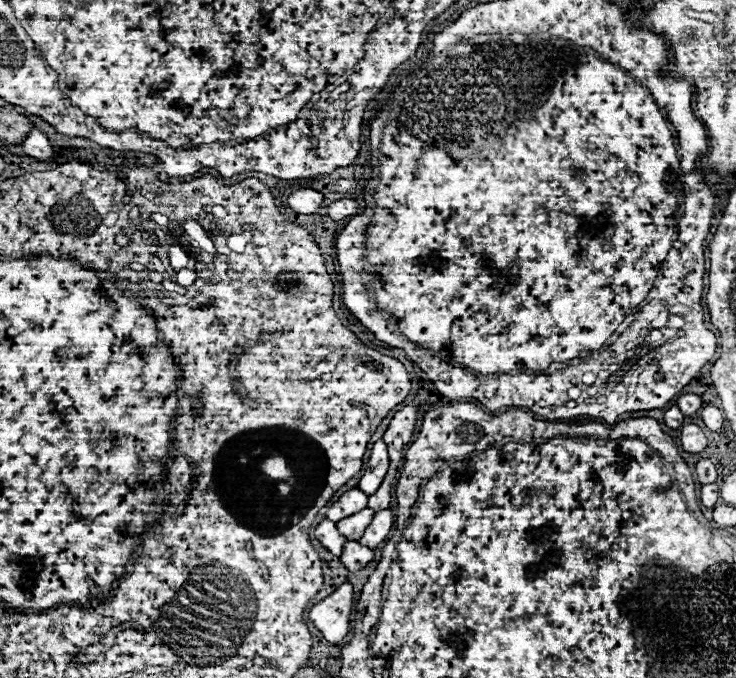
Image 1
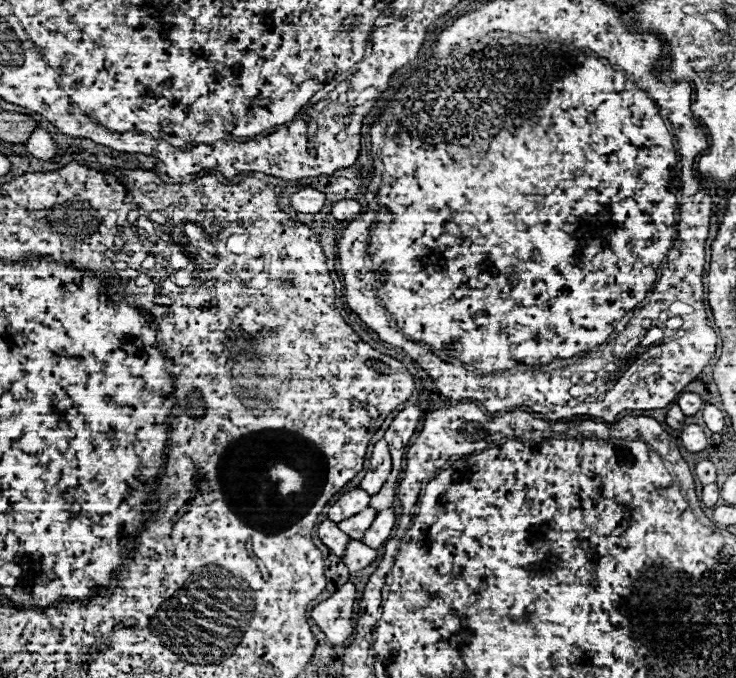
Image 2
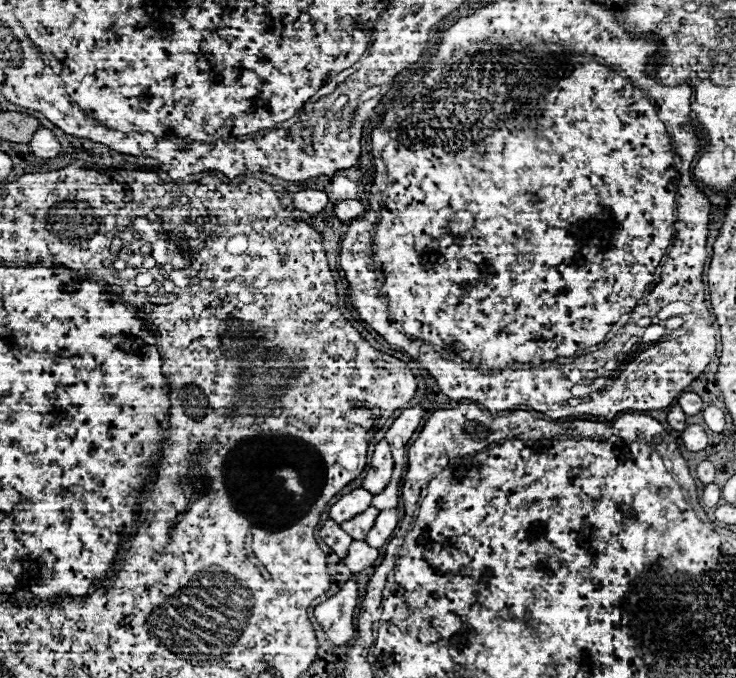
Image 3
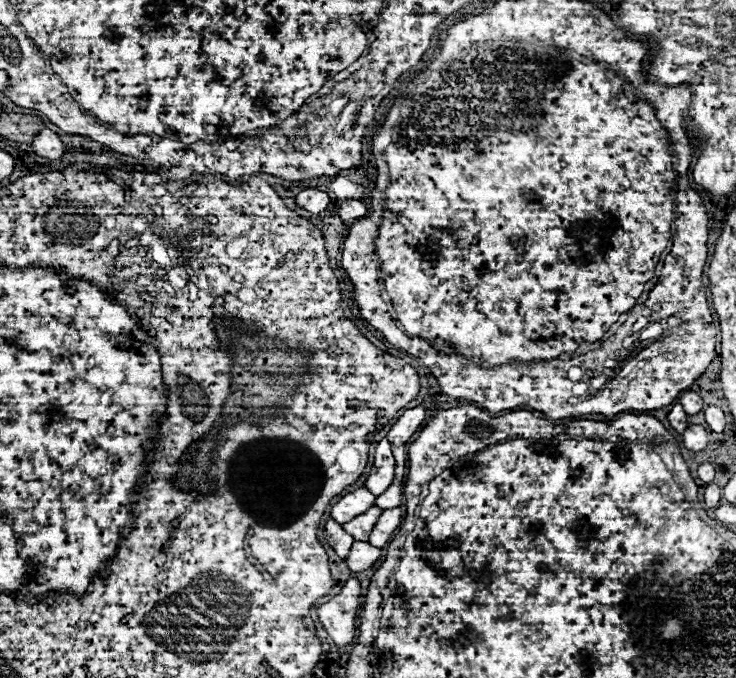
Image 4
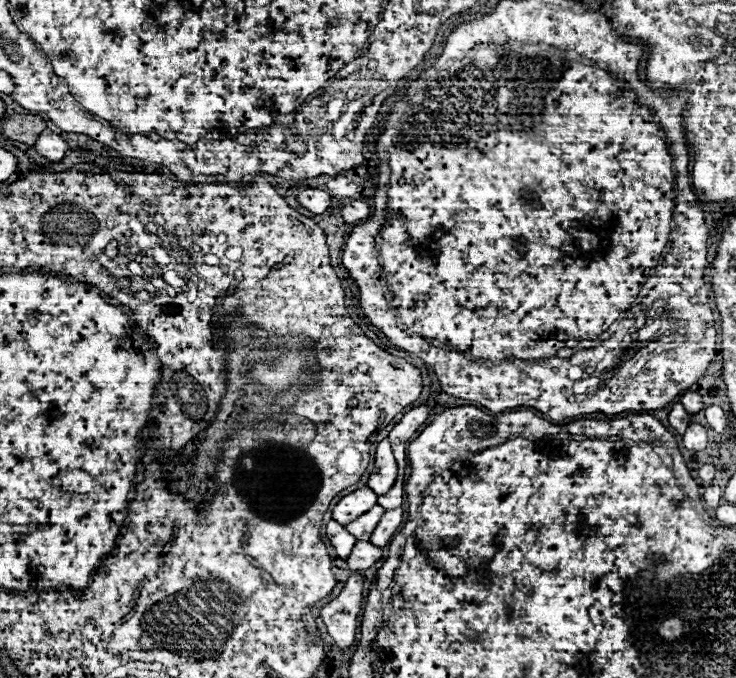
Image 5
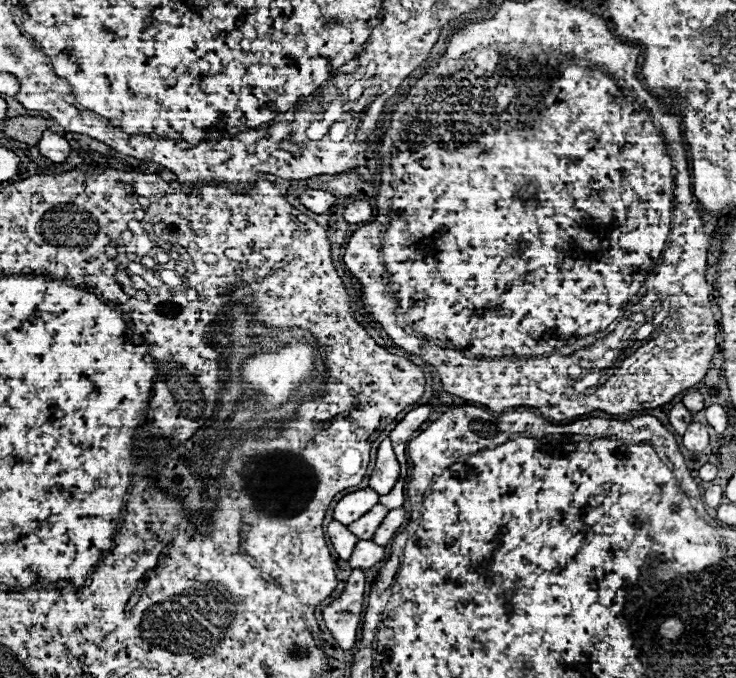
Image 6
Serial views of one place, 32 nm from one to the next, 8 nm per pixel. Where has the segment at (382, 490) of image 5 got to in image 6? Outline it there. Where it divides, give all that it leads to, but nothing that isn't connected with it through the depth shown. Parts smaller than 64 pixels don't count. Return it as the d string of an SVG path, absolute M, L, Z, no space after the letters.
M386 438L378 446L378 458L376 458L374 472L370 476L370 488L374 488L378 494L386 494L394 488L394 484L398 482L398 476L400 476L400 464L394 456L390 440Z

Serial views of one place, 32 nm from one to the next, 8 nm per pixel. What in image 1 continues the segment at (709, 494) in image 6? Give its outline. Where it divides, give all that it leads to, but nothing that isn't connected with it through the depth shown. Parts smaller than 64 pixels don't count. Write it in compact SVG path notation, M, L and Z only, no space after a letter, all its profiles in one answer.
M706 484L706 486L702 486L700 500L702 500L702 504L704 504L706 508L714 508L716 502L718 502L718 498L720 498L720 488L718 488L718 484Z

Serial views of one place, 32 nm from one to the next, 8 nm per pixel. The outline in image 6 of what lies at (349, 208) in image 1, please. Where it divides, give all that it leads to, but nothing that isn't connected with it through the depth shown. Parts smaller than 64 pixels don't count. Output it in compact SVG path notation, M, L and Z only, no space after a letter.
M354 200L350 206L346 206L344 218L348 224L366 224L372 222L374 210L368 200Z

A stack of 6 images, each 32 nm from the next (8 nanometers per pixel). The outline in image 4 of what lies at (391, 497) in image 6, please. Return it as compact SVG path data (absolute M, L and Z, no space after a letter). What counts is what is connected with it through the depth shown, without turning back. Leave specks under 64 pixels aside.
M394 480L390 490L386 490L384 494L380 494L376 498L376 506L380 506L382 510L398 508L402 504L402 484L404 484L404 480Z

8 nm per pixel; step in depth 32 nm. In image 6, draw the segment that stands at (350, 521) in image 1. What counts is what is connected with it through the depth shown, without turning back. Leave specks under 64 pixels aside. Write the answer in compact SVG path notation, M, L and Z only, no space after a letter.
M376 504L370 512L366 512L366 516L358 518L348 528L350 528L350 532L358 534L360 540L372 540L374 538L374 532L378 530L378 524L382 524L386 512L388 512L388 508L384 504Z

